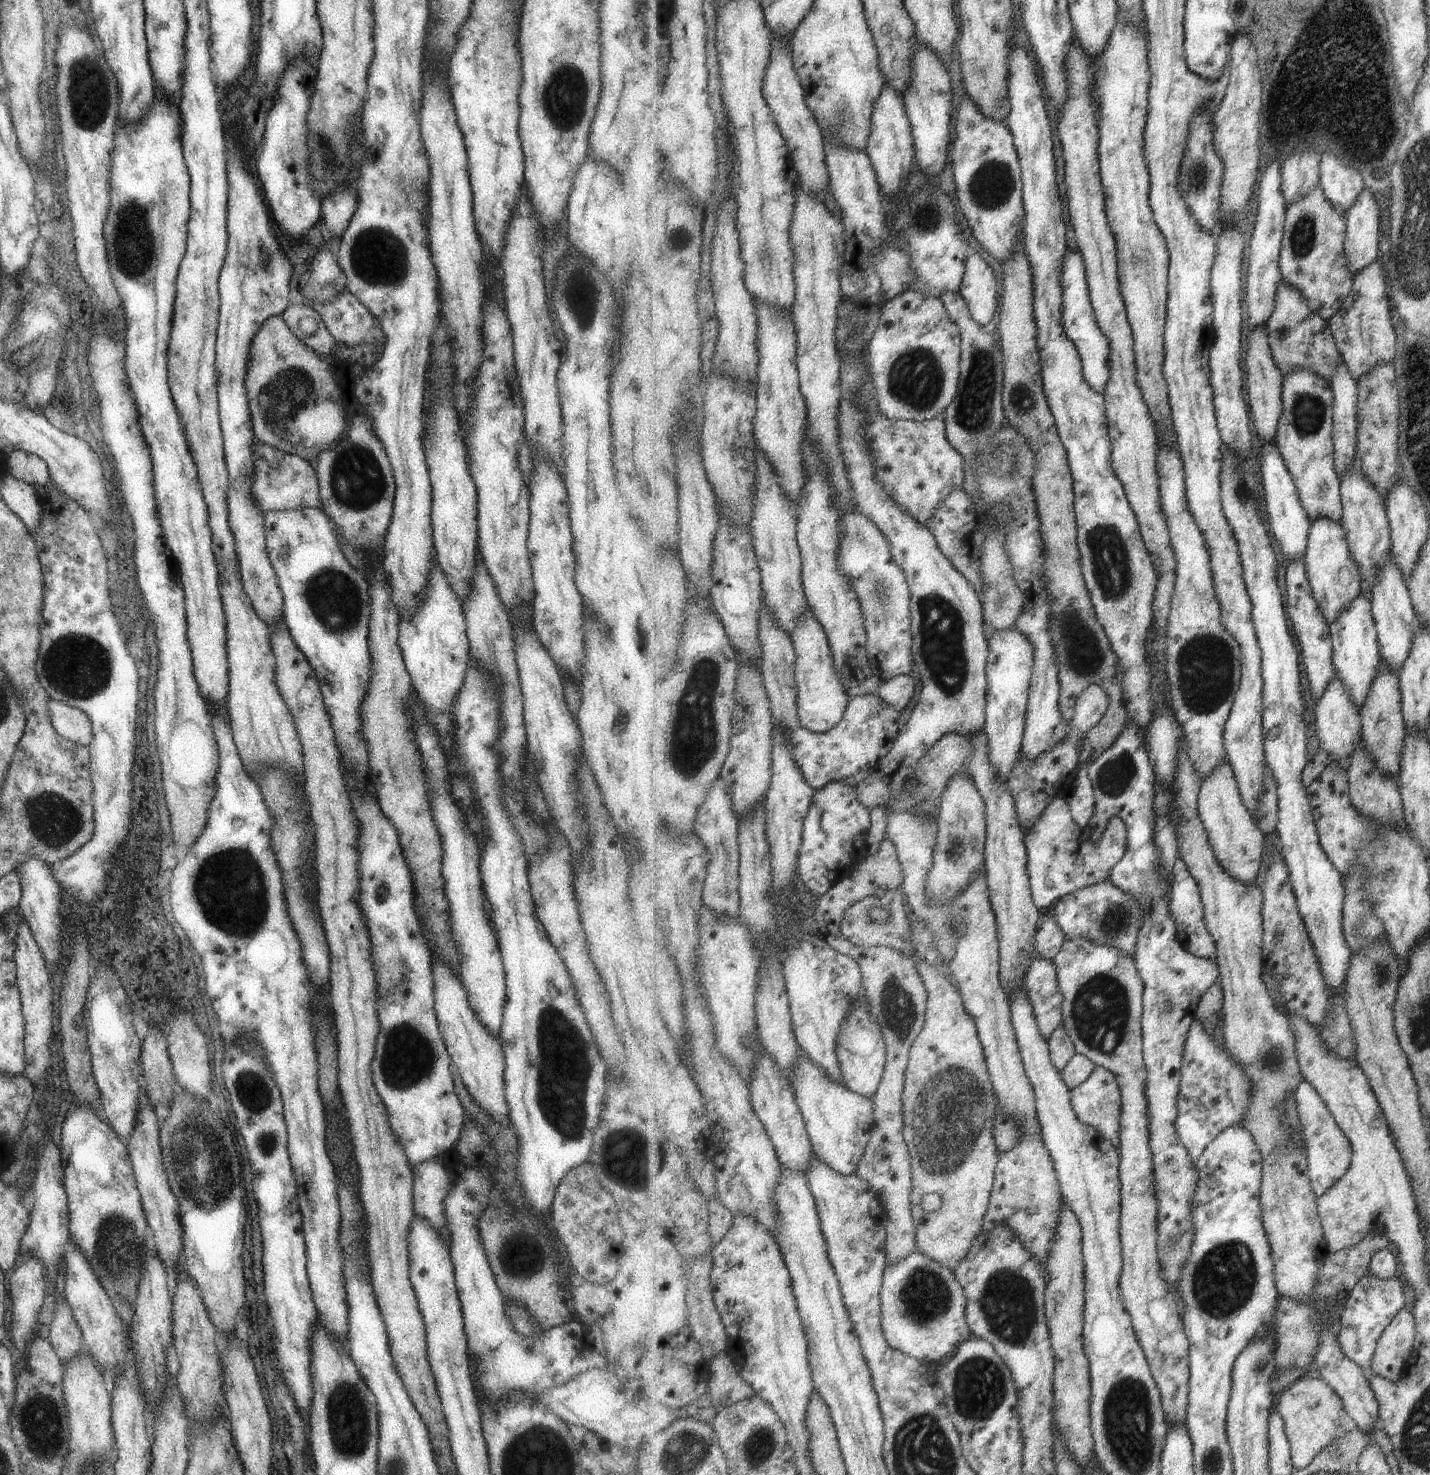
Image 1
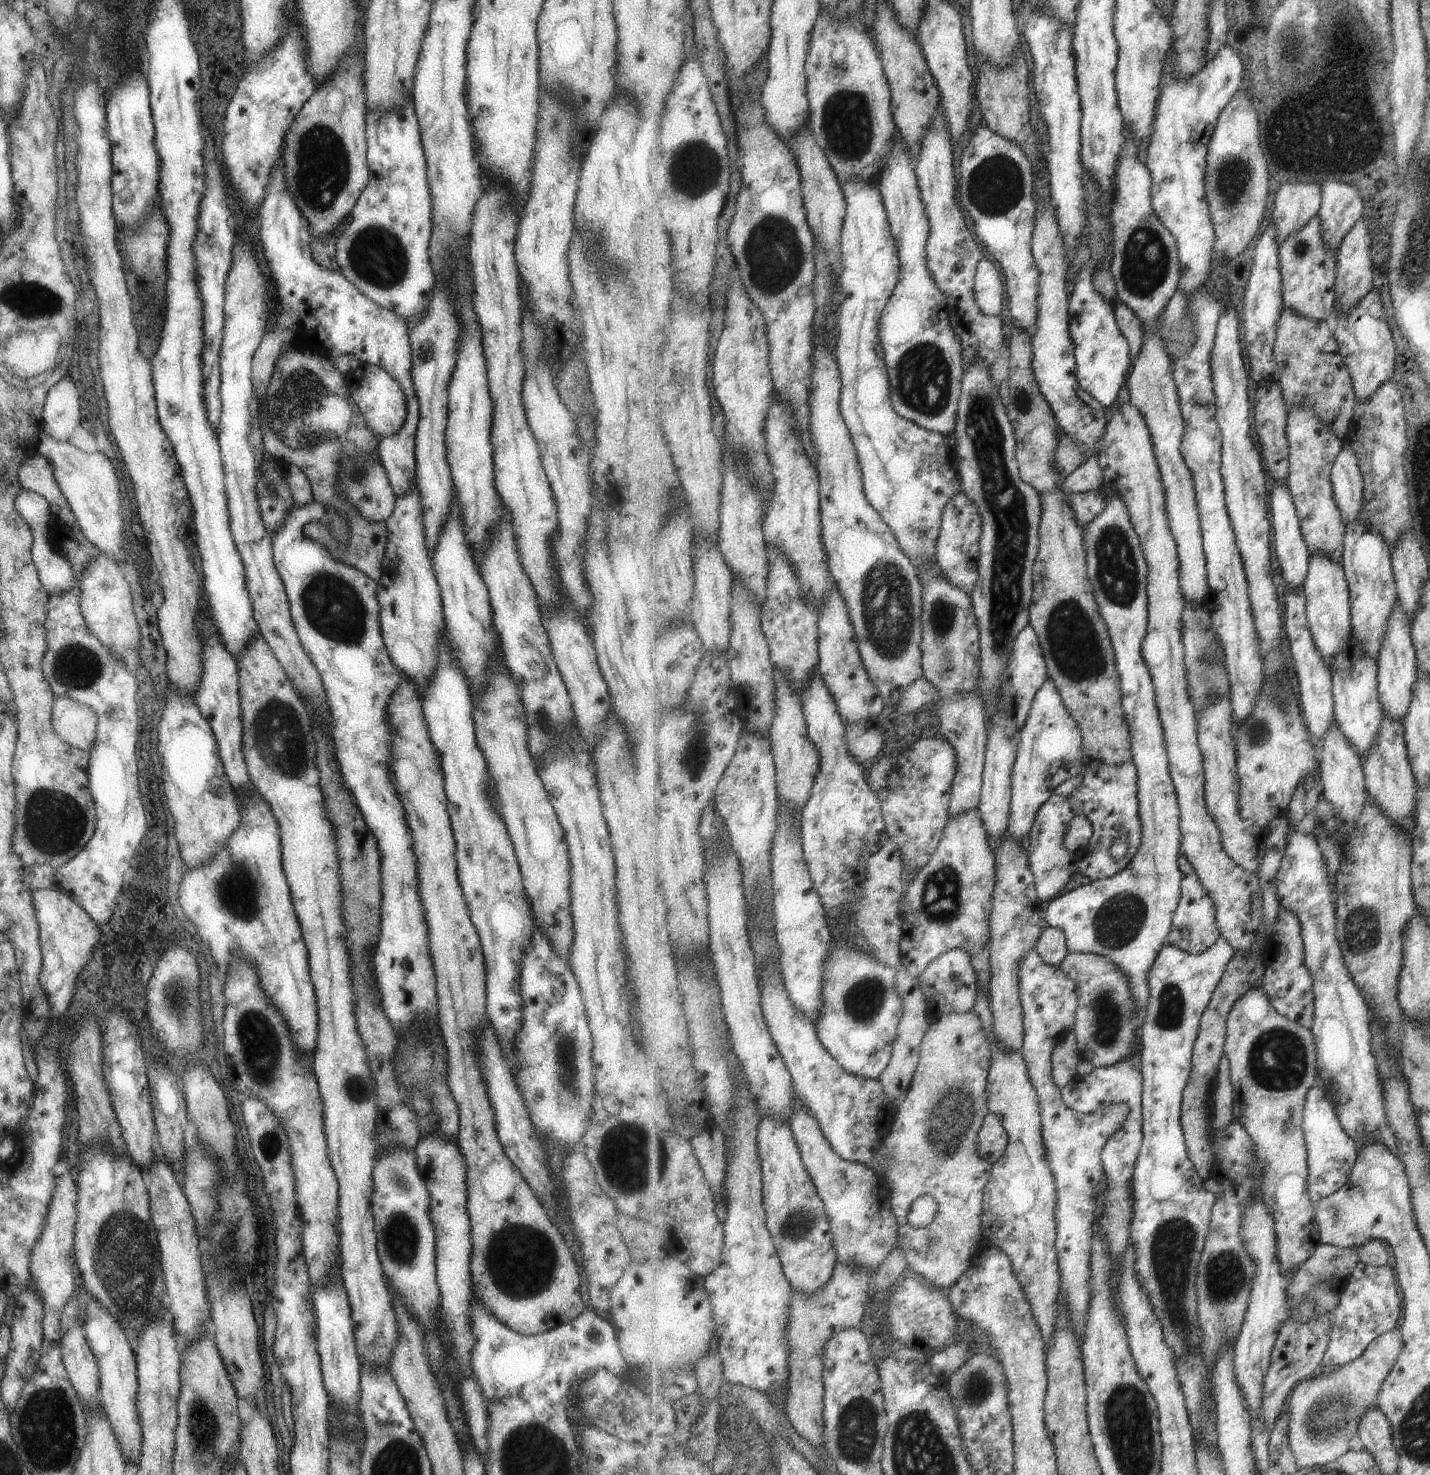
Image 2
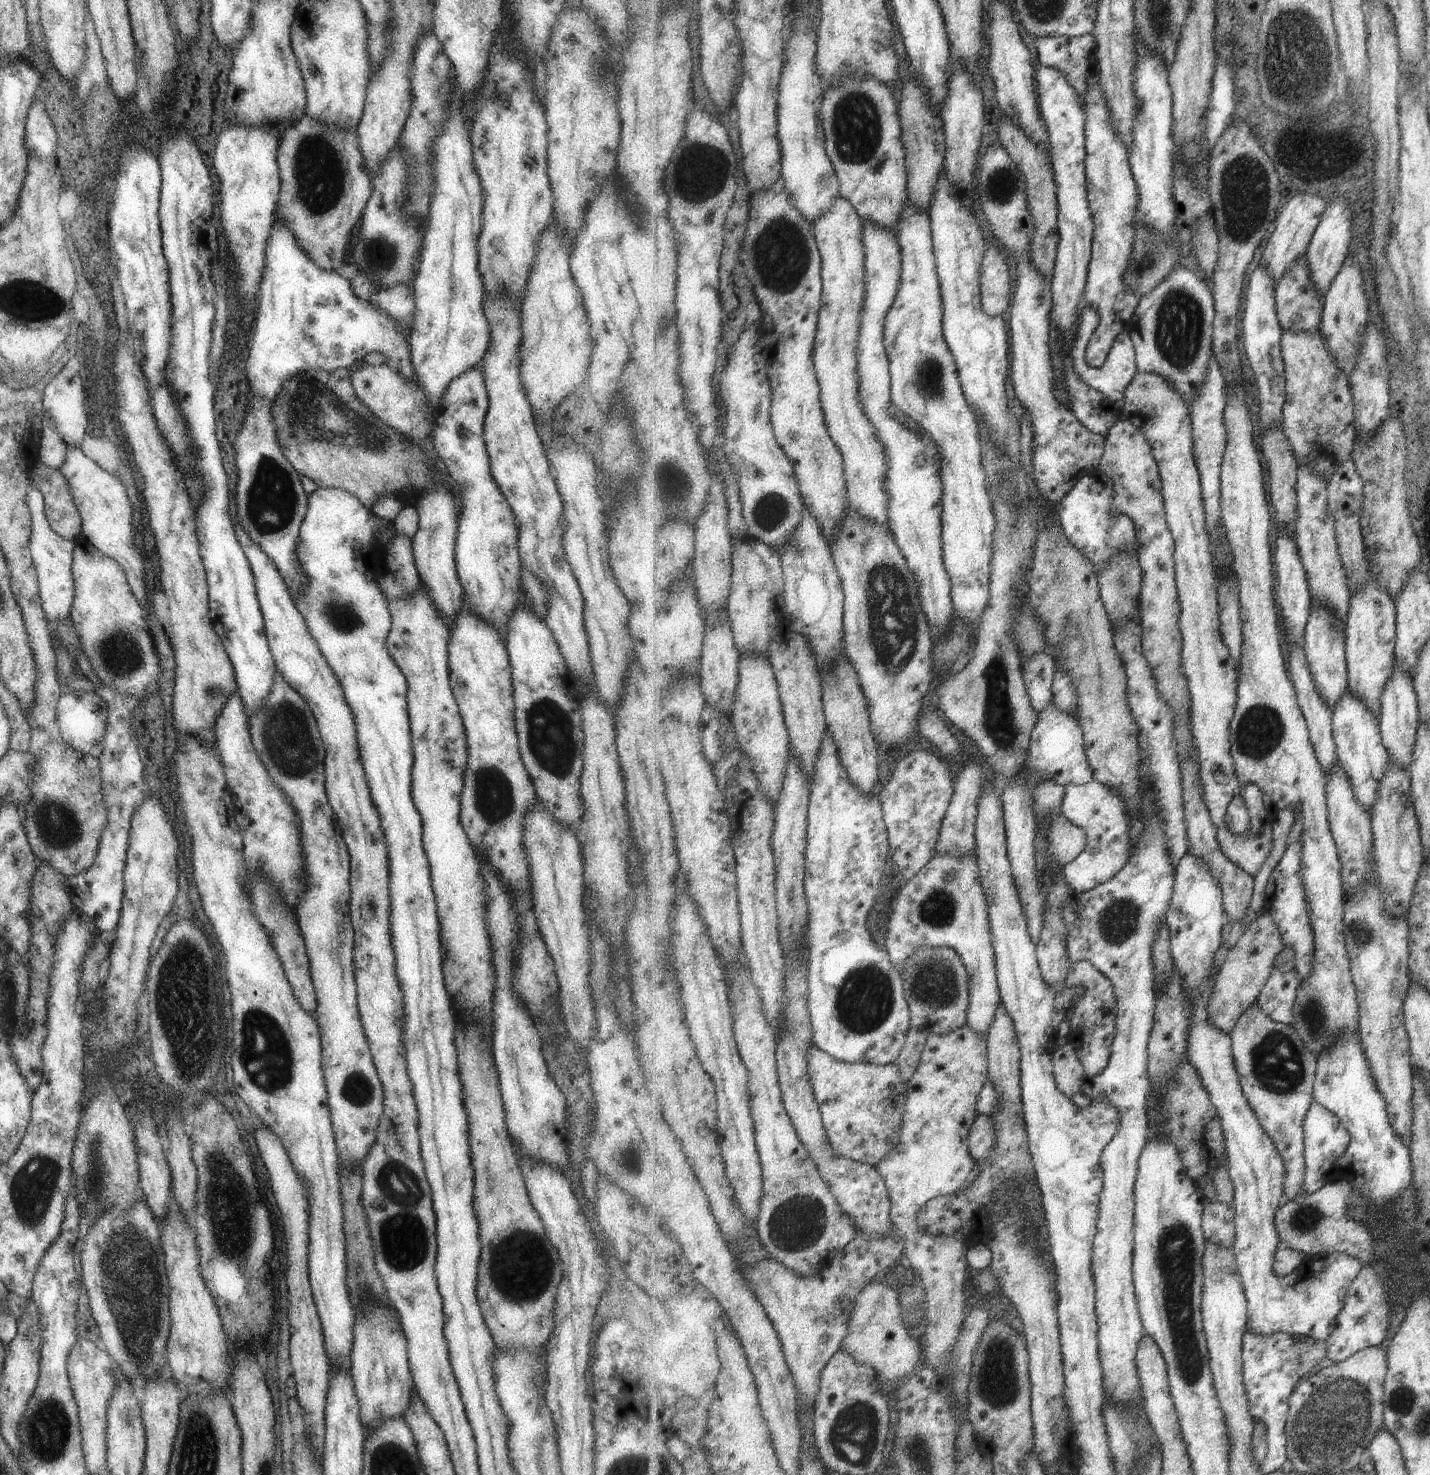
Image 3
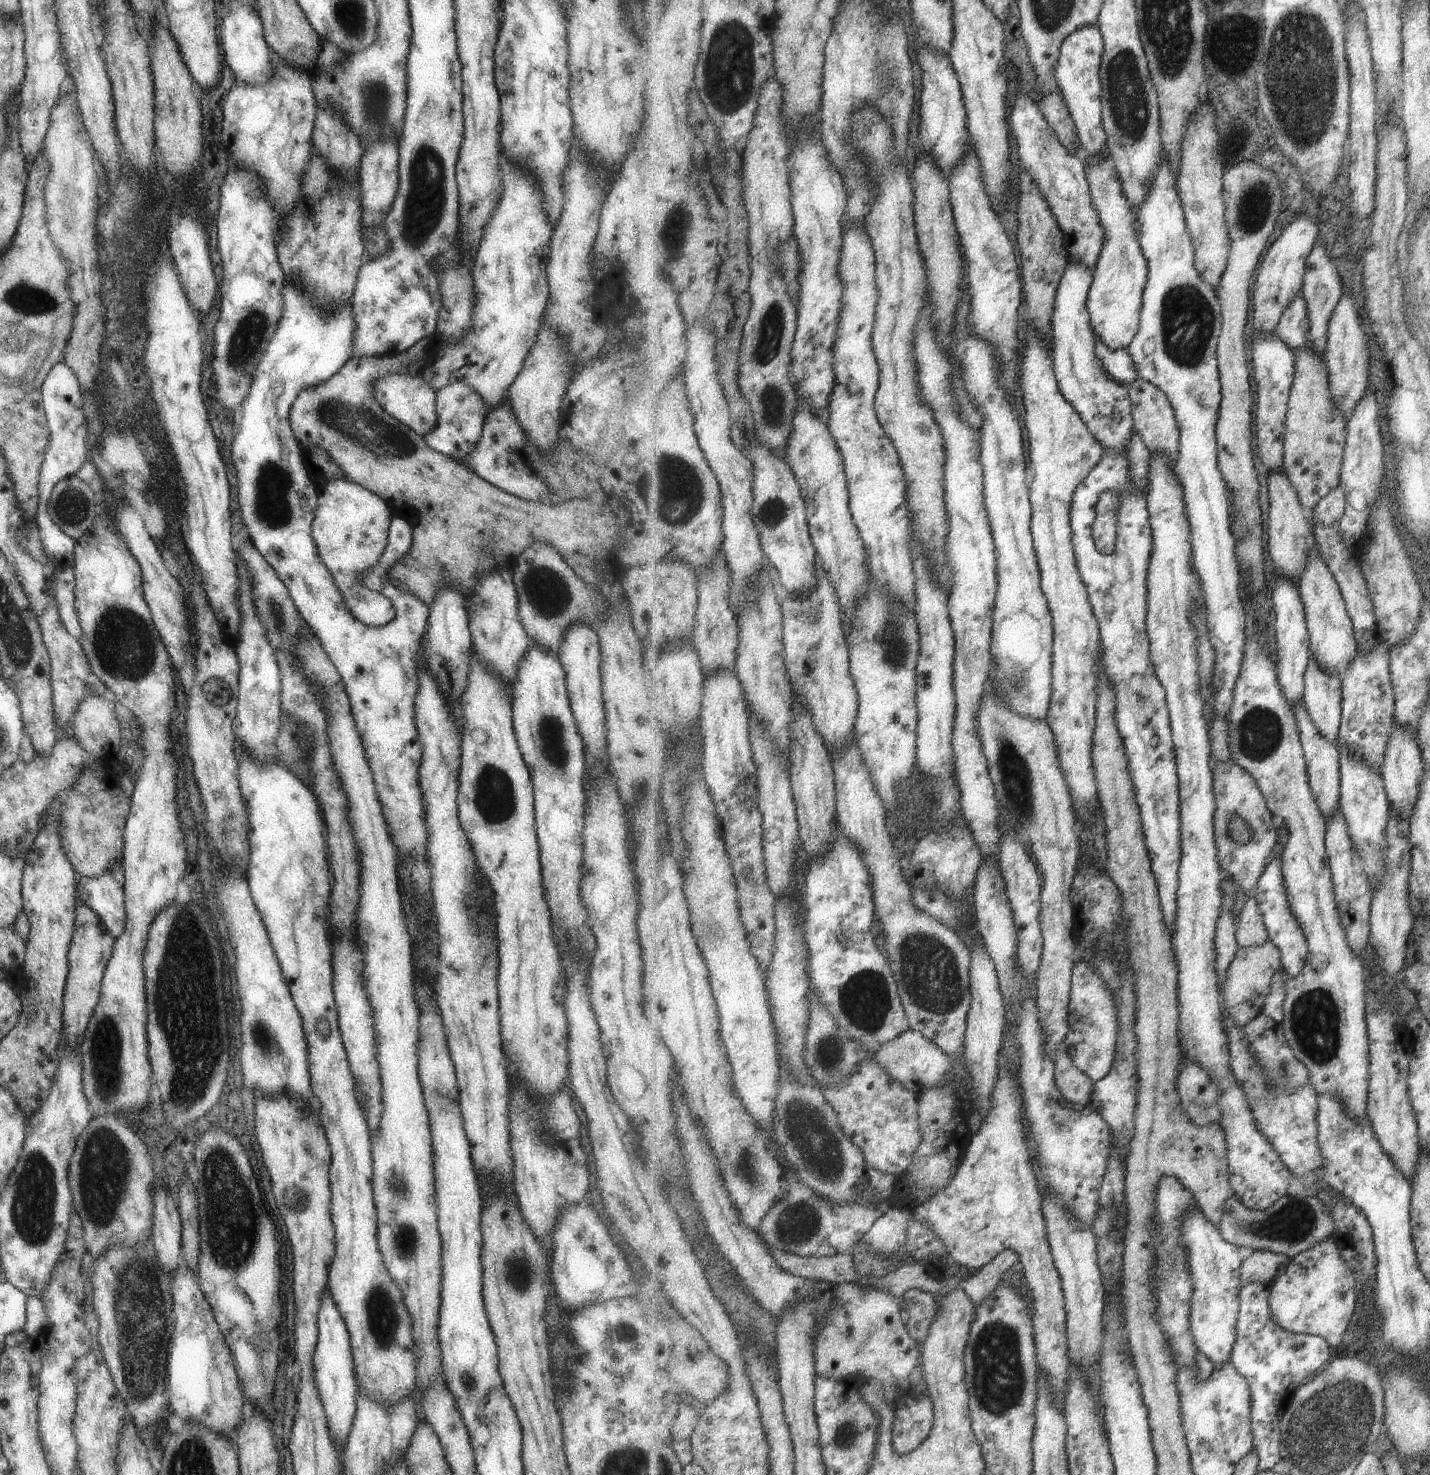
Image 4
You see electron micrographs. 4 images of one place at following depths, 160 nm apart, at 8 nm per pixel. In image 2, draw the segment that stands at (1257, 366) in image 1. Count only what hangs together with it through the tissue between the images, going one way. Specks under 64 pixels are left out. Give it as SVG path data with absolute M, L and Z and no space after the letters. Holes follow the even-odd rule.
M1272 381L1257 386L1255 430L1263 448L1263 458L1267 460L1268 470L1277 483L1287 483L1290 478L1290 440L1286 431L1289 414L1289 406L1279 382Z

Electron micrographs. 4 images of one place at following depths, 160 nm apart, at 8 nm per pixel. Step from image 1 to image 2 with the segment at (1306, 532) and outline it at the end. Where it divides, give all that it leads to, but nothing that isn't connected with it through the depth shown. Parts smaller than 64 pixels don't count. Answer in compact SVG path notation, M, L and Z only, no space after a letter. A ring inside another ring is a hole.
M1274 482L1272 487L1271 510L1275 527L1275 550L1278 564L1282 569L1282 578L1285 586L1291 591L1304 588L1310 572L1311 554L1302 531L1302 520L1299 518L1294 496L1287 483Z

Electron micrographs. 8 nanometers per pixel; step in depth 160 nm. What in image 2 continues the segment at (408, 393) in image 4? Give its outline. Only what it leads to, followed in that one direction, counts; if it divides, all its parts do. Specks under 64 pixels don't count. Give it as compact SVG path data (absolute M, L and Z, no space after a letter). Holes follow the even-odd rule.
M361 364L361 375L353 380L351 398L363 414L364 423L372 432L373 438L387 438L395 434L403 424L406 413L406 398L395 379L381 366Z

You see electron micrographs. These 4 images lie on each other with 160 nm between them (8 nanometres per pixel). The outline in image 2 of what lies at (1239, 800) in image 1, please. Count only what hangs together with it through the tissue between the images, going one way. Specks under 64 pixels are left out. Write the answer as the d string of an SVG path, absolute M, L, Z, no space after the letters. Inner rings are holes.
M1217 697L1213 699L1198 715L1198 739L1202 749L1204 765L1206 768L1206 803L1210 815L1218 824L1222 833L1222 845L1227 854L1236 863L1239 863L1249 872L1257 873L1266 855L1266 844L1269 828L1261 826L1255 819L1245 820L1240 815L1240 780L1238 777L1238 756L1236 755L1236 742L1233 734L1234 708L1231 697Z

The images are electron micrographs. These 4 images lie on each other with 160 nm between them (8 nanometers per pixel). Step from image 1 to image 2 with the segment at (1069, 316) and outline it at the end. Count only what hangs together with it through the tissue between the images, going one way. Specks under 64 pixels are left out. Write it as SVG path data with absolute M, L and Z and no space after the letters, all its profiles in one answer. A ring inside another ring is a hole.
M1090 262L1078 272L1070 296L1070 335L1074 341L1079 382L1091 396L1109 408L1117 400L1123 386L1126 386L1127 372L1133 360L1129 354L1129 342L1117 326L1113 306L1095 290Z

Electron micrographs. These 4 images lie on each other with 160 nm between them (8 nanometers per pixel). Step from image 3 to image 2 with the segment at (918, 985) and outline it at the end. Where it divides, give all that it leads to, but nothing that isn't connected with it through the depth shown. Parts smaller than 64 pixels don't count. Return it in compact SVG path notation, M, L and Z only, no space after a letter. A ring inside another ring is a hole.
M951 949L938 956L925 972L918 977L919 984L927 999L929 1021L931 1024L937 1022L942 1016L951 1013L970 1013L978 1002L978 976L974 971L968 952L963 949Z

